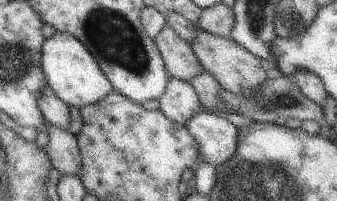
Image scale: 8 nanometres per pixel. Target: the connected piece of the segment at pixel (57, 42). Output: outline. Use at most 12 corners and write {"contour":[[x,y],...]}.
{"contour":[[66,32],[43,43],[46,85],[79,110],[113,85]]}

